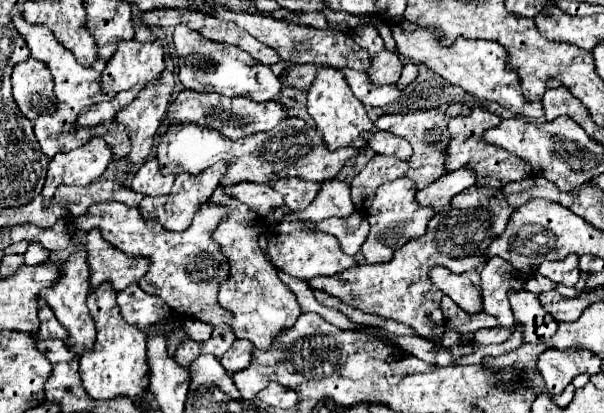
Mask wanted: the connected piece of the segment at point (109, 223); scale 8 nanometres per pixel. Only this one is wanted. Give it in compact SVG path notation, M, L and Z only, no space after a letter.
M207 200L197 208L193 224L187 230L173 232L173 230L167 230L161 224L157 224L157 220L145 220L137 208L129 208L121 202L101 202L101 204L93 204L85 216L77 218L77 228L83 228L83 230L99 228L103 232L103 238L109 244L113 244L115 248L123 250L125 254L149 256L152 264L147 274L139 281L140 288L151 295L159 296L175 312L193 316L193 318L205 322L209 326L217 326L217 324L231 324L233 322L233 314L217 304L219 284L229 278L229 262L223 256L223 252L219 250L219 244L213 240L213 230L227 216L229 216L229 208L225 204L215 204L215 202Z

